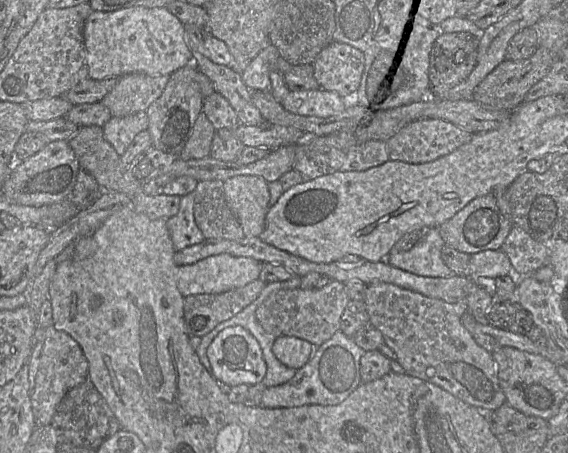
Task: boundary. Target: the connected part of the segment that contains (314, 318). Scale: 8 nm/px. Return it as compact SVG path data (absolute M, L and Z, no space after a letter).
M331 281L321 289L279 290L257 308L256 319L269 334L294 336L319 347L340 330L341 317L349 301L345 284L339 281Z

